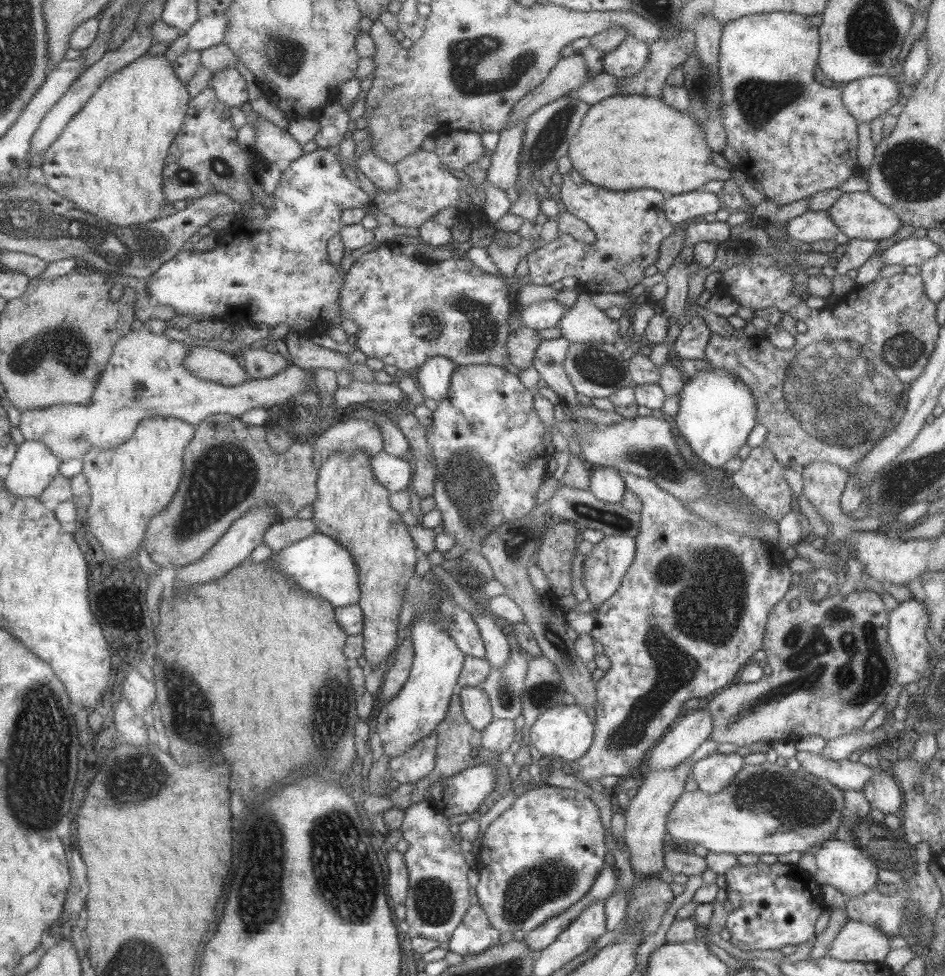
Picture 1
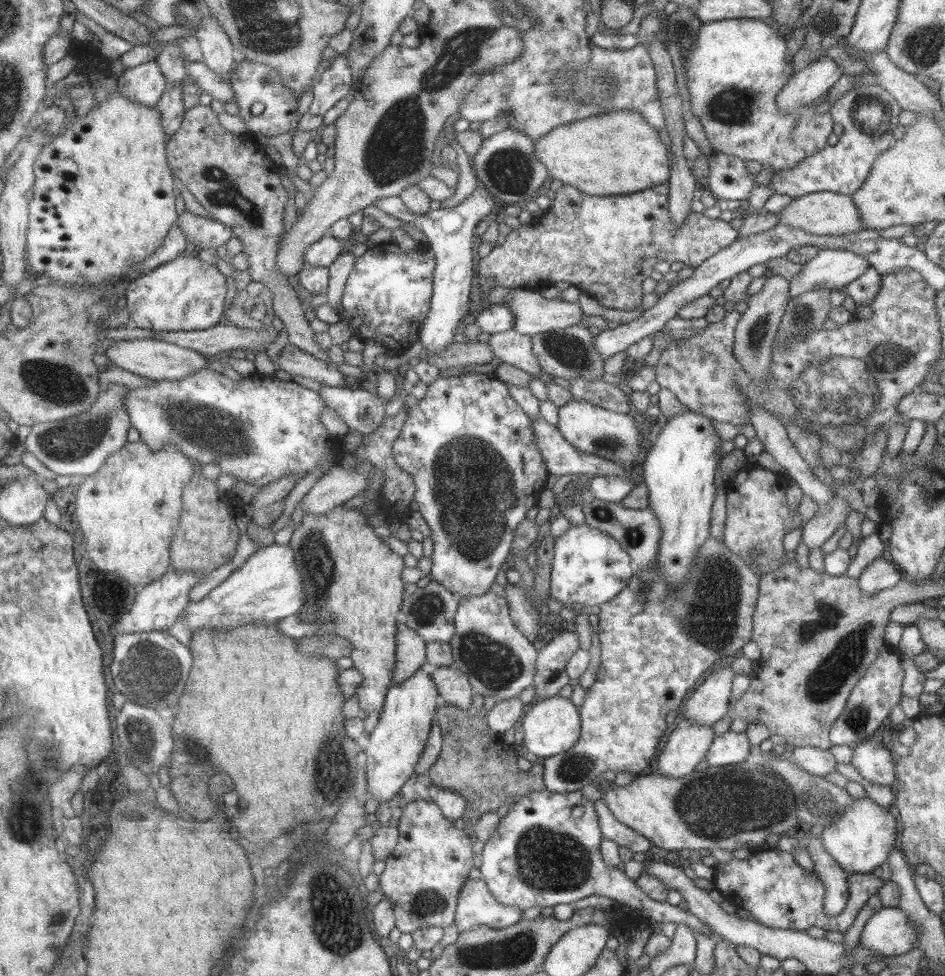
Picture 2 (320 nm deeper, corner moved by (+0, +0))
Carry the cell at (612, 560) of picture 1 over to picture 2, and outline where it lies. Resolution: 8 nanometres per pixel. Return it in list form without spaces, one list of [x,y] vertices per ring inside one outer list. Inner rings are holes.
[[[570,524],[569,528],[553,538],[550,562],[548,603],[554,607],[583,605],[601,606],[613,598],[635,575],[626,550],[608,534],[583,524]]]

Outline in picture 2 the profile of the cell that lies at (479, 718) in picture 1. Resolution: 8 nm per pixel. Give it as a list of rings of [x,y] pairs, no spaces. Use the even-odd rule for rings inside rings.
[[[450,666],[429,668],[429,679],[435,685],[439,696],[453,705],[466,709],[472,701],[473,694],[465,674]]]

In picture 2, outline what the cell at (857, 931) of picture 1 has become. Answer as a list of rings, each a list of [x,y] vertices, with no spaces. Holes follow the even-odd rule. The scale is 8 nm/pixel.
[[[882,906],[867,919],[860,934],[860,943],[889,957],[903,955],[913,949],[916,938],[918,932],[905,911]]]

